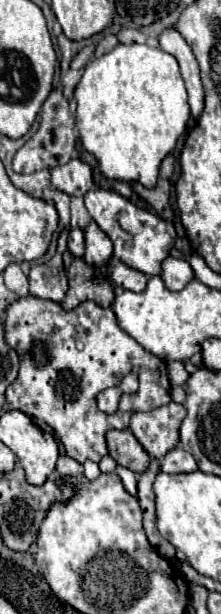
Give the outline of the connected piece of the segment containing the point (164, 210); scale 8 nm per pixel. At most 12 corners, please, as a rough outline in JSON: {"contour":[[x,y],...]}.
{"contour":[[166,156],[154,188],[134,184],[160,218],[172,220],[170,176],[174,158]]}

